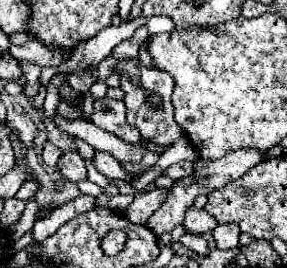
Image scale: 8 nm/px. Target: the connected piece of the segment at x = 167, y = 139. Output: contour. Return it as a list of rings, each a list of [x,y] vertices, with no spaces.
[[[133,58],[119,60],[113,66],[113,72],[119,74],[119,88],[125,92],[123,102],[127,106],[127,120],[131,126],[135,126],[145,140],[153,140],[159,146],[171,146],[177,138],[183,136],[183,130],[173,118],[173,106],[171,106],[171,92],[175,86],[175,80],[167,76],[167,72],[157,68],[147,68],[141,62],[133,62]]]

